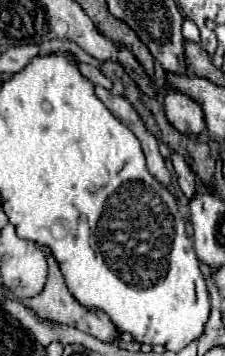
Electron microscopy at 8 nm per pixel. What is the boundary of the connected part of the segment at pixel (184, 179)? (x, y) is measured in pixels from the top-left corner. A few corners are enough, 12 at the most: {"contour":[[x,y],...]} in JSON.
{"contour":[[178,152],[170,160],[186,198],[196,192],[196,176]]}

